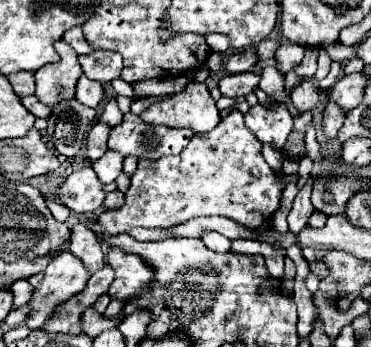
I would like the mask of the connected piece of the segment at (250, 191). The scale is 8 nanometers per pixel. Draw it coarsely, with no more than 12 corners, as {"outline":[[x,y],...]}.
{"outline":[[231,110],[141,160],[109,234],[221,214],[261,226],[283,182]]}

